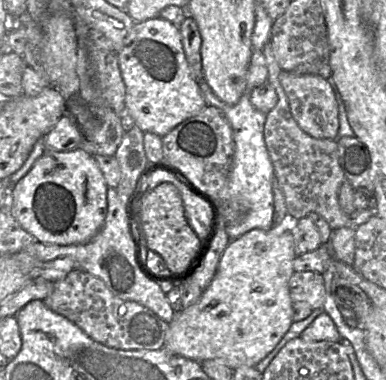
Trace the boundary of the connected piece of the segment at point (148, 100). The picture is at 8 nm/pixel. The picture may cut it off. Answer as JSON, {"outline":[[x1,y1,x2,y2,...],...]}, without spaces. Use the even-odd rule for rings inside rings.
{"outline":[[164,18,134,22,118,52,118,64,125,85,125,111,144,133,163,137,207,106,185,58,180,31]]}

